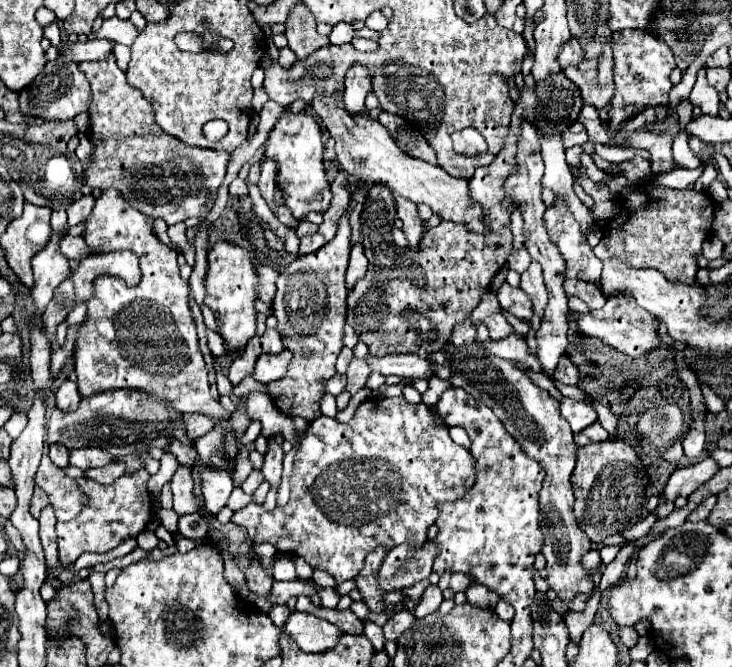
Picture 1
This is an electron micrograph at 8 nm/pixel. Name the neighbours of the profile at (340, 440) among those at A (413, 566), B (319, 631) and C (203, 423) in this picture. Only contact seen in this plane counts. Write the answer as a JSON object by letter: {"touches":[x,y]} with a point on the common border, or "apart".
{"A":{"touches":[409,544]},"B":"apart","C":"apart"}

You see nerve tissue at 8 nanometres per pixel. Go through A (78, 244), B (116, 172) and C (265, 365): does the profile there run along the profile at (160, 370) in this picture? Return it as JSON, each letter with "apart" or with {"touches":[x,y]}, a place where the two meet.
{"A":{"touches":[87,244]},"B":{"touches":[128,204]},"C":"apart"}

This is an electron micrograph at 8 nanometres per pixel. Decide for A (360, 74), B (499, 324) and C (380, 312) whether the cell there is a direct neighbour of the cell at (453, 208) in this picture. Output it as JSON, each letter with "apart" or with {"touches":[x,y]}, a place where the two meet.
{"A":{"touches":[348,110]},"B":"apart","C":{"touches":[482,215]}}

